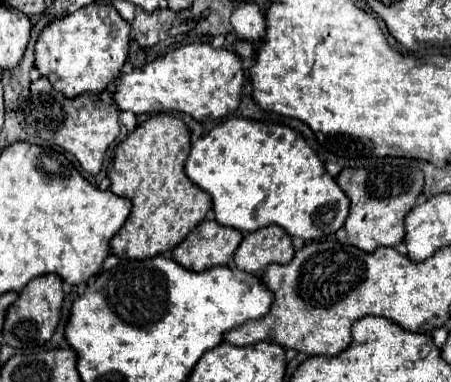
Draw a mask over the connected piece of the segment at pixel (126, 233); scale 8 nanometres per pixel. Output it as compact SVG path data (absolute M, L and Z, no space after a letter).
M156 115L146 121L142 121L114 151L114 158L107 169L107 177L110 180L110 189L120 195L128 197L132 201L132 213L128 221L122 225L122 229L114 235L110 241L112 253L120 259L148 259L156 257L160 253L172 251L200 221L204 221L206 213L212 209L212 201L198 185L194 185L186 173L184 163L190 153L190 131L186 123L172 115Z

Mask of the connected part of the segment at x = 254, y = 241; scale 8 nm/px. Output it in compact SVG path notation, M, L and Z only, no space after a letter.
M278 225L246 233L234 253L234 265L248 273L264 271L272 263L290 263L294 257L292 237Z

